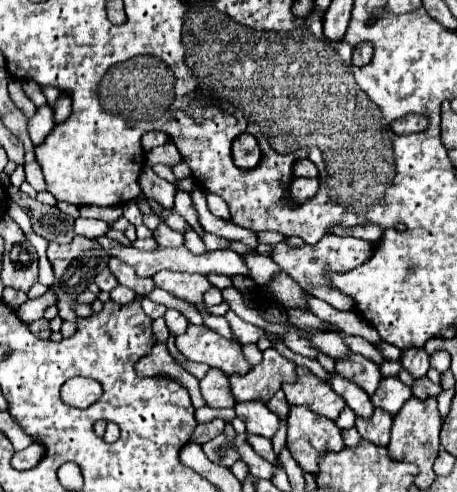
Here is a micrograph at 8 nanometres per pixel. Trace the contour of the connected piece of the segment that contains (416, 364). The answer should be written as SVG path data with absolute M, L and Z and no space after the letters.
M408 348L408 350L402 350L400 362L402 362L402 366L414 378L424 376L428 372L428 368L430 368L430 364L428 364L428 352L424 348Z

